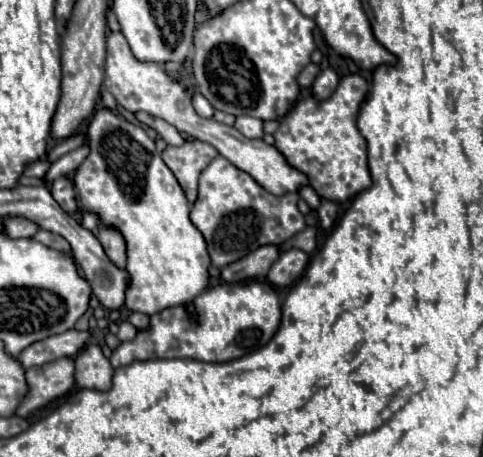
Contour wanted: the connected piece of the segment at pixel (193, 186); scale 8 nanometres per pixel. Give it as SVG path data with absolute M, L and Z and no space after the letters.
M186 140L182 146L168 146L162 152L162 160L174 172L190 202L196 200L200 172L214 156L218 156L218 150L202 140Z

